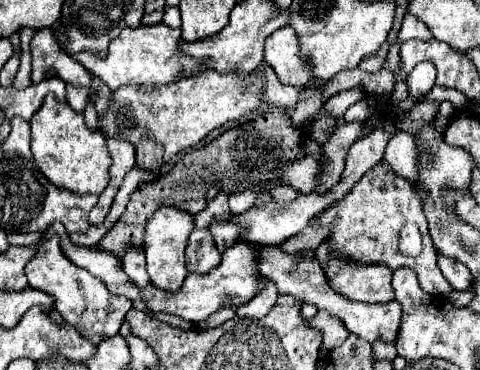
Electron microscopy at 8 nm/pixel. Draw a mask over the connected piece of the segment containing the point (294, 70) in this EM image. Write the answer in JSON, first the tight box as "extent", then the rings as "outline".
{"extent":[264,26,312,86],"outline":[[[284,26],[270,34],[266,40],[264,60],[274,68],[276,76],[284,84],[302,86],[312,78],[312,66],[304,64],[304,58],[300,56],[298,36],[290,26]]]}

